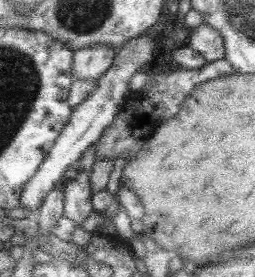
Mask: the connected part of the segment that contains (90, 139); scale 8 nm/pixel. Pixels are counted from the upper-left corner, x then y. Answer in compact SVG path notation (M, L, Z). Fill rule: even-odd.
M147 34L139 35L137 38L130 39L124 46L118 49L116 59L110 66L110 69L98 80L96 88L91 91L88 98L73 107L68 125L62 130L61 136L50 149L42 165L38 168L34 177L26 183L25 193L22 195L22 207L30 212L38 212L44 204L46 197L60 187L65 182L66 171L68 167L75 166L84 151L94 145L102 137L102 134L108 127L113 125L115 117L120 111L123 101L130 94L130 81L132 77L142 71L142 67L146 67L152 59L154 59L154 39L148 37Z

